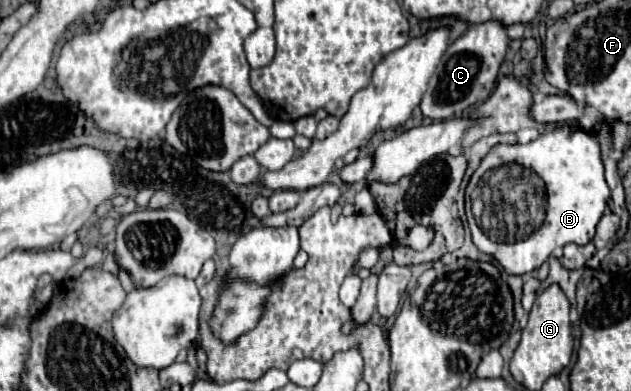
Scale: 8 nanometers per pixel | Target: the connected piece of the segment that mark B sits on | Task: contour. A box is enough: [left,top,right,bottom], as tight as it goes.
[465,127,610,275]

